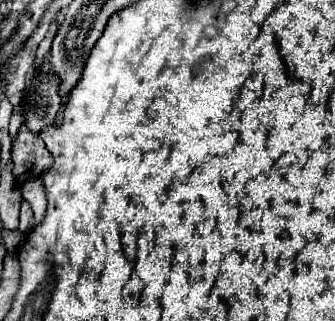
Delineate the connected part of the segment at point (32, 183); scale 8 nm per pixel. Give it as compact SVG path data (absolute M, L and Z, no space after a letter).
M40 179L29 180L21 188L22 197L32 206L35 226L40 225L45 211L47 209L47 199L45 197L45 188Z

